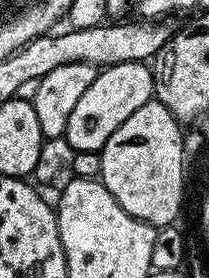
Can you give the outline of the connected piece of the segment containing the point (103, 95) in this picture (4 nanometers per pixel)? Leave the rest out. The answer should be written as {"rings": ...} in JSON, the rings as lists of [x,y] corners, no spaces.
{"rings":[[[146,62],[104,66],[96,74],[93,85],[89,85],[85,93],[81,93],[81,101],[77,101],[77,106],[69,116],[65,136],[69,145],[75,152],[102,151],[105,141],[109,141],[109,137],[113,137],[116,129],[125,125],[125,121],[129,121],[129,117],[133,117],[133,113],[137,113],[141,105],[148,103],[154,93],[155,77],[152,68]]]}

